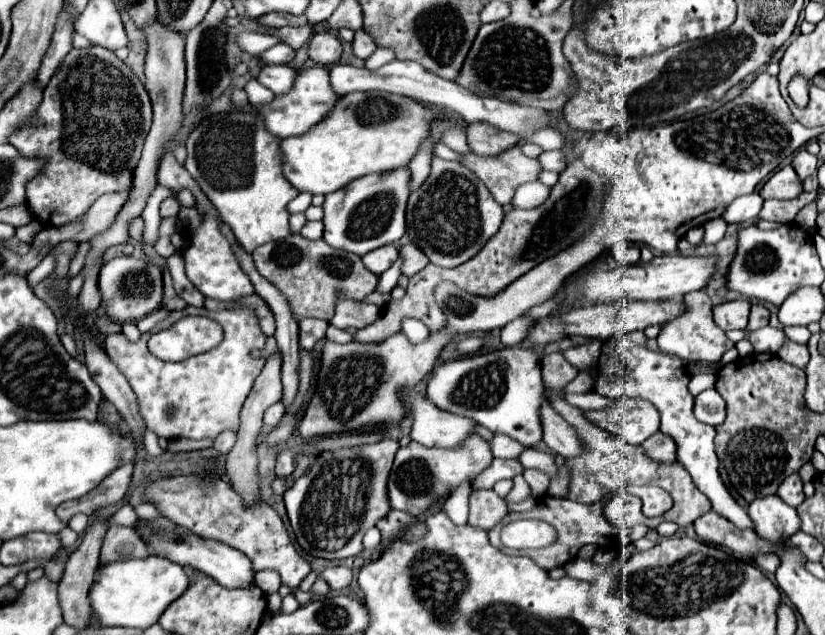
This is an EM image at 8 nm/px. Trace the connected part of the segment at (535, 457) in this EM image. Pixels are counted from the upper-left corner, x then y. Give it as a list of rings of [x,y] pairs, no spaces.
[[[525,449],[519,457],[523,467],[533,467],[533,469],[541,469],[543,473],[547,473],[551,479],[555,479],[559,475],[555,461],[549,461],[549,453],[537,451],[537,449]]]

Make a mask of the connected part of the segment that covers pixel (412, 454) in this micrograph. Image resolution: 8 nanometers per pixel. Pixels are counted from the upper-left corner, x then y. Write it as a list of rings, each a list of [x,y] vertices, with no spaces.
[[[479,435],[469,437],[461,449],[427,449],[415,441],[407,447],[399,447],[395,455],[395,463],[387,481],[387,499],[391,509],[407,511],[409,515],[421,515],[427,511],[437,499],[457,489],[463,481],[473,481],[483,469],[493,461],[489,443]]]

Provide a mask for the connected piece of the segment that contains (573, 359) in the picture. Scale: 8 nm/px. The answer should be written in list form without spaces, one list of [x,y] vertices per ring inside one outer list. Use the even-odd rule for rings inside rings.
[[[591,339],[585,345],[577,345],[577,347],[563,351],[563,355],[577,369],[589,369],[591,365],[597,365],[597,359],[601,355],[601,345],[603,343],[599,339]]]

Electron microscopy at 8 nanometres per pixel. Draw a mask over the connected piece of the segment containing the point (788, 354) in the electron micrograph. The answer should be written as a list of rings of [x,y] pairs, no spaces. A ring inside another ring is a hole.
[[[785,341],[783,343],[783,349],[779,349],[777,353],[783,361],[787,363],[793,363],[801,369],[805,369],[805,365],[809,363],[809,351],[807,351],[807,345],[801,345],[801,343],[795,343],[795,341]]]

